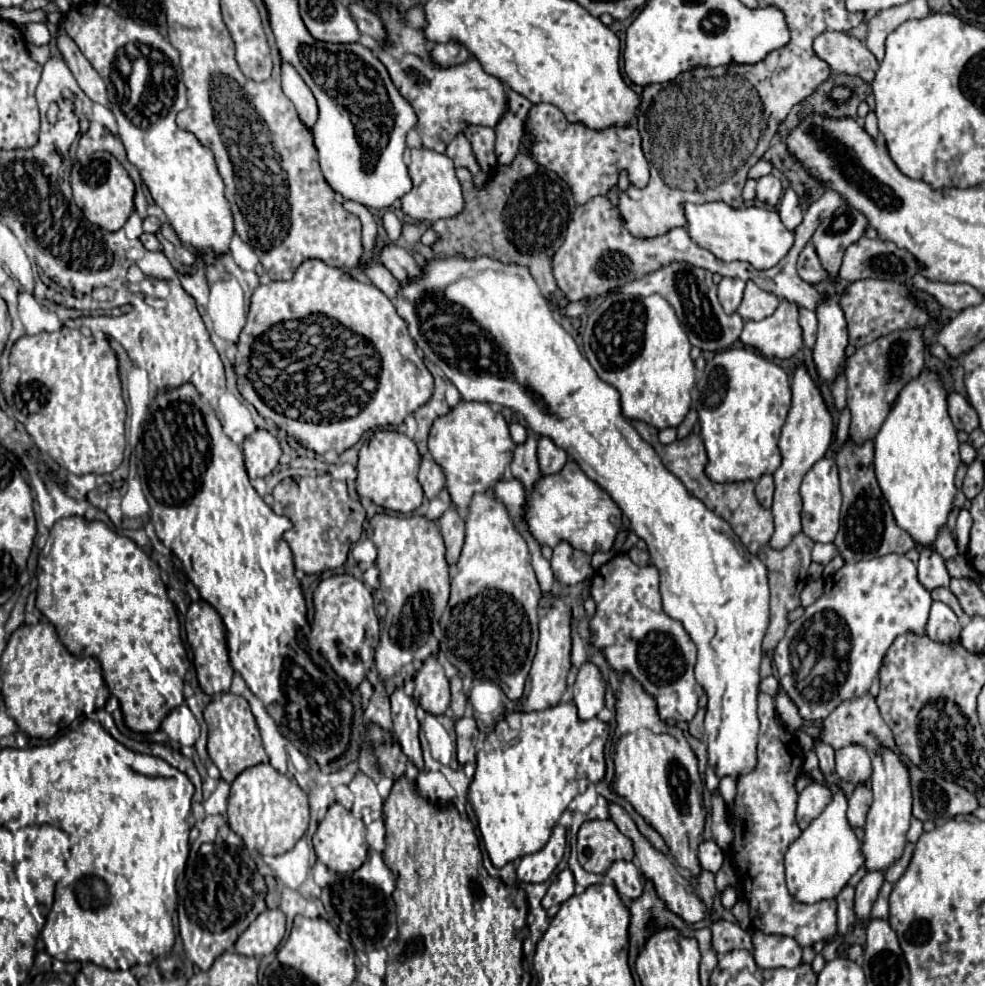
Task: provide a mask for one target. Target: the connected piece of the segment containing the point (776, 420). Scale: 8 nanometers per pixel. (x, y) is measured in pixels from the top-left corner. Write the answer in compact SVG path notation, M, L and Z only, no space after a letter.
M743 347L719 351L697 381L693 407L699 413L711 481L757 481L781 465L777 441L791 409L791 385L787 373L761 353Z

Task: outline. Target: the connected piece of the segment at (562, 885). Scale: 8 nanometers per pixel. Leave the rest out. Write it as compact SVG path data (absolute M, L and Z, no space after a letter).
M563 869L557 879L551 883L547 895L543 897L543 907L549 909L551 905L557 905L557 903L563 903L567 901L571 895L575 893L575 879L573 879L573 873L569 869Z

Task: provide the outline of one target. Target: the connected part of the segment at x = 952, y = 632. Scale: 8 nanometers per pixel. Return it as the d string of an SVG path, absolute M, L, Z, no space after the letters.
M935 601L931 605L931 615L927 621L927 637L939 643L947 643L947 641L957 641L959 633L961 625L957 621L957 615L945 603Z

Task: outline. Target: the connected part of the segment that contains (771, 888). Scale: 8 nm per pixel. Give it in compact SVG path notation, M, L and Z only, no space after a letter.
M759 693L759 745L757 765L737 779L737 797L727 813L734 837L732 856L738 878L743 883L745 899L749 901L749 915L753 927L767 935L793 937L801 947L811 947L815 941L833 941L837 937L837 903L825 899L813 905L793 899L785 885L783 855L787 847L801 835L795 821L797 791L795 781L801 775L801 747L797 739L783 729L775 713L775 701L767 693Z

